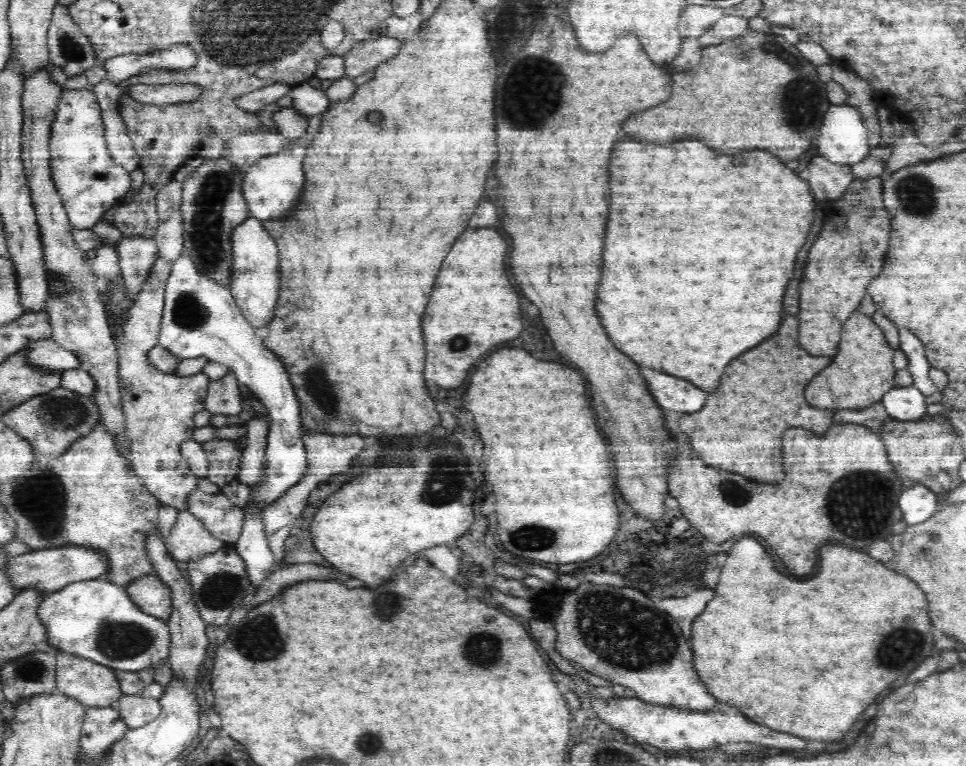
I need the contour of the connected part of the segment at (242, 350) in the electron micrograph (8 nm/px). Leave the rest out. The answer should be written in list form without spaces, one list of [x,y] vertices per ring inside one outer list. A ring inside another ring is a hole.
[[[182,252],[172,263],[166,283],[164,308],[158,345],[176,355],[178,359],[206,358],[229,368],[240,385],[246,385],[255,398],[266,407],[269,433],[265,451],[264,478],[251,488],[250,500],[242,508],[246,513],[260,513],[280,496],[298,484],[307,472],[307,454],[302,439],[300,405],[295,388],[285,366],[264,346],[254,333],[254,327],[237,310],[229,288],[222,288],[215,280],[202,274],[198,267]]]

